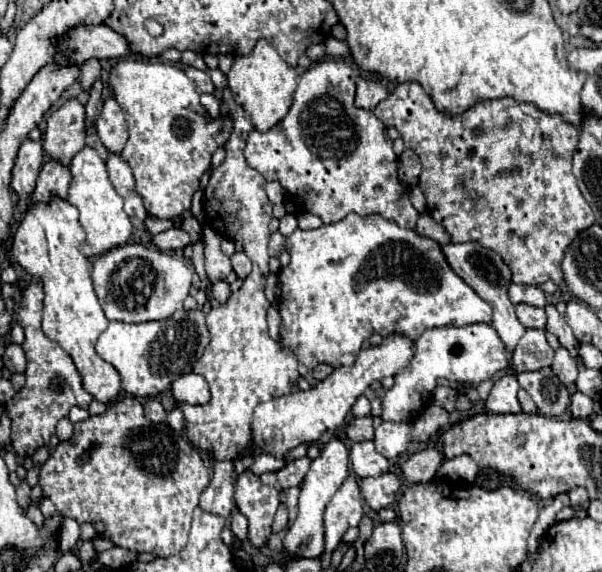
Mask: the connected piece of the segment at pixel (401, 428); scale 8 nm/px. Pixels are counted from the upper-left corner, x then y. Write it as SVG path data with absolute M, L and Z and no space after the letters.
M382 422L376 428L376 450L386 456L390 462L396 460L400 454L406 452L408 442L410 442L410 432L412 432L412 422Z

